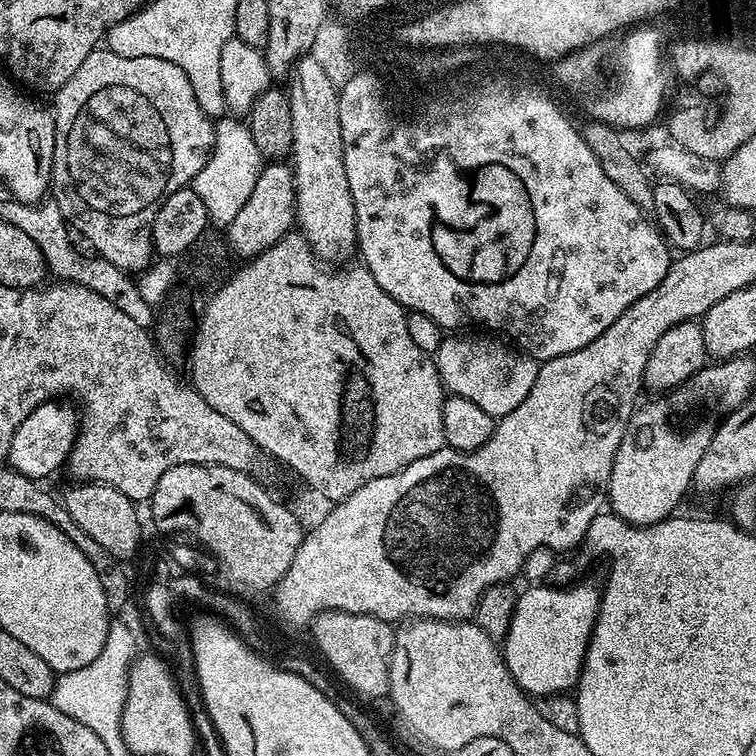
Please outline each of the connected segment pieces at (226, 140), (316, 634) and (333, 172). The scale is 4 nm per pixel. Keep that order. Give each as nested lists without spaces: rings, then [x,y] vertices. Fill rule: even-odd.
[[[223,116],[215,121],[214,127],[216,142],[212,156],[195,176],[192,187],[207,207],[209,221],[224,230],[234,220],[238,210],[246,204],[246,199],[250,198],[260,177],[264,159],[254,145],[251,127],[245,121],[234,116]]]
[[[326,612],[316,617],[310,625],[312,640],[324,660],[357,692],[368,700],[388,696],[390,674],[388,663],[392,657],[392,647],[396,632],[389,621],[374,618],[370,614],[350,614],[349,612]]]
[[[309,54],[296,61],[290,73],[290,85],[287,89],[288,101],[292,107],[294,122],[294,142],[290,153],[290,167],[296,174],[296,224],[304,241],[310,245],[317,260],[328,266],[340,266],[348,255],[357,251],[356,211],[350,194],[350,182],[346,182],[344,165],[344,147],[342,146],[342,122],[338,118],[340,93],[338,85],[330,81],[329,75],[318,66],[318,62]]]

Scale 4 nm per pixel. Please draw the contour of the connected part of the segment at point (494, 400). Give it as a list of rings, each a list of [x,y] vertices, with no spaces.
[[[468,334],[445,335],[434,353],[436,369],[445,389],[453,396],[474,402],[474,406],[482,406],[482,410],[486,410],[486,414],[493,418],[510,414],[510,410],[514,410],[514,406],[518,406],[522,398],[530,394],[540,364],[523,351],[509,346],[503,339],[495,340],[492,337],[495,335],[464,335]]]

